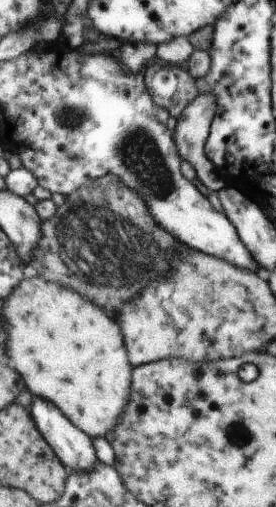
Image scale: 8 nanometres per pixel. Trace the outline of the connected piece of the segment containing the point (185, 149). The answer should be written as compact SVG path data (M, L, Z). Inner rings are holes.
M204 93L191 102L182 113L180 118L176 119L176 126L173 130L176 146L179 148L179 155L190 162L195 170L199 180L211 191L224 189L227 186L226 180L216 172L215 164L206 156L205 146L211 133L211 126L217 109L217 100L215 94Z

